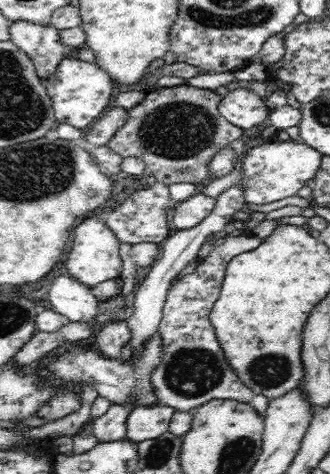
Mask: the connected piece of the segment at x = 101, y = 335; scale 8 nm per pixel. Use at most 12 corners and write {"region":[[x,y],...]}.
{"region":[[126,321],[99,326],[94,333],[98,351],[120,359],[130,340]]}

